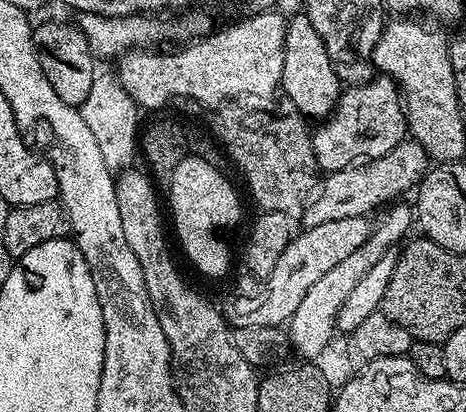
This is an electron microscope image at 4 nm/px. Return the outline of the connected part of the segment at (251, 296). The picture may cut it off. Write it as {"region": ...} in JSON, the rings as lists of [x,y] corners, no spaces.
{"region":[[[363,217],[339,219],[335,222],[323,222],[319,226],[311,226],[302,228],[300,232],[294,236],[291,243],[287,243],[287,251],[283,251],[279,263],[275,263],[275,271],[268,279],[262,283],[257,279],[244,279],[233,289],[233,298],[226,303],[225,309],[223,305],[223,316],[230,326],[237,329],[246,329],[247,327],[274,327],[284,326],[295,315],[295,311],[299,311],[299,303],[303,303],[303,295],[307,295],[307,291],[311,291],[311,287],[315,287],[315,283],[319,283],[319,279],[323,279],[323,275],[327,275],[327,271],[331,271],[331,267],[343,263],[343,259],[347,259],[347,255],[351,255],[355,245],[363,247],[363,237],[369,237],[371,232],[371,223],[363,223]]]}

